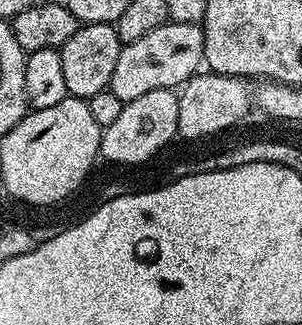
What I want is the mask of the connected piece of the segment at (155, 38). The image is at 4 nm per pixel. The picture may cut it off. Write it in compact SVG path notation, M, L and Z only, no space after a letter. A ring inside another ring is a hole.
M167 22L151 30L151 34L143 34L143 38L135 38L135 42L122 47L119 62L115 62L115 74L111 74L108 91L113 92L115 98L122 102L128 102L143 98L143 94L151 94L151 90L177 90L192 76L198 75L204 59L200 23Z

